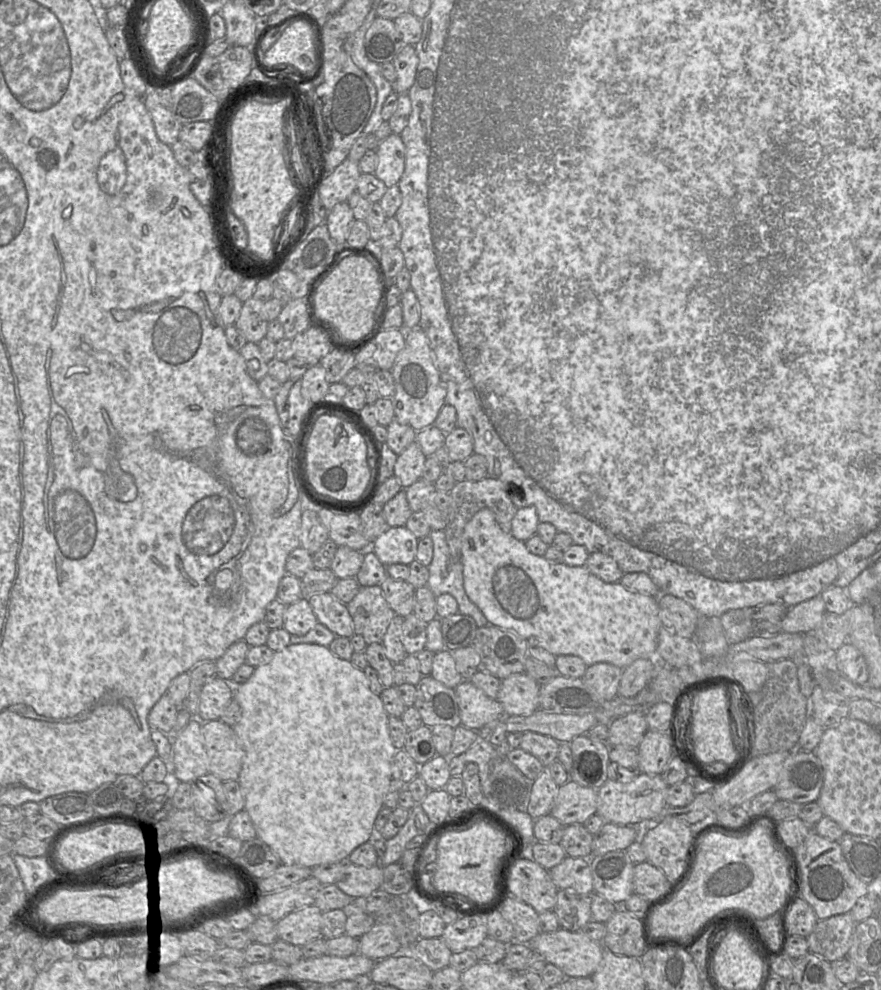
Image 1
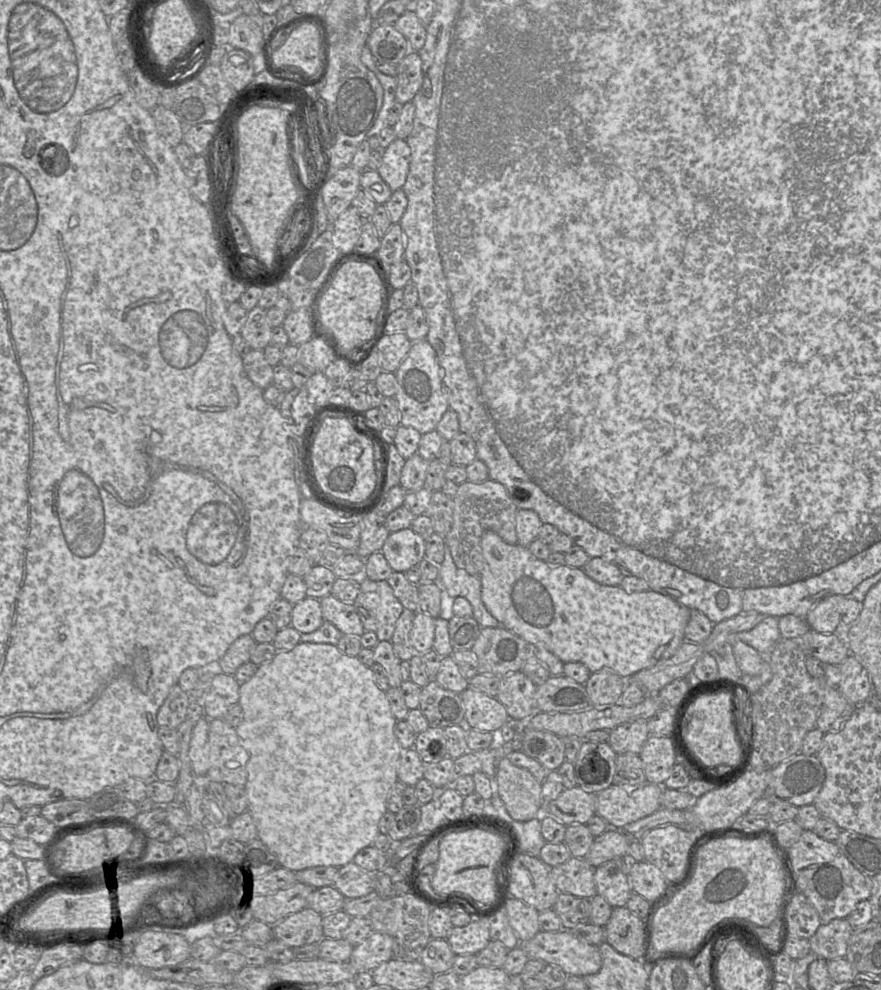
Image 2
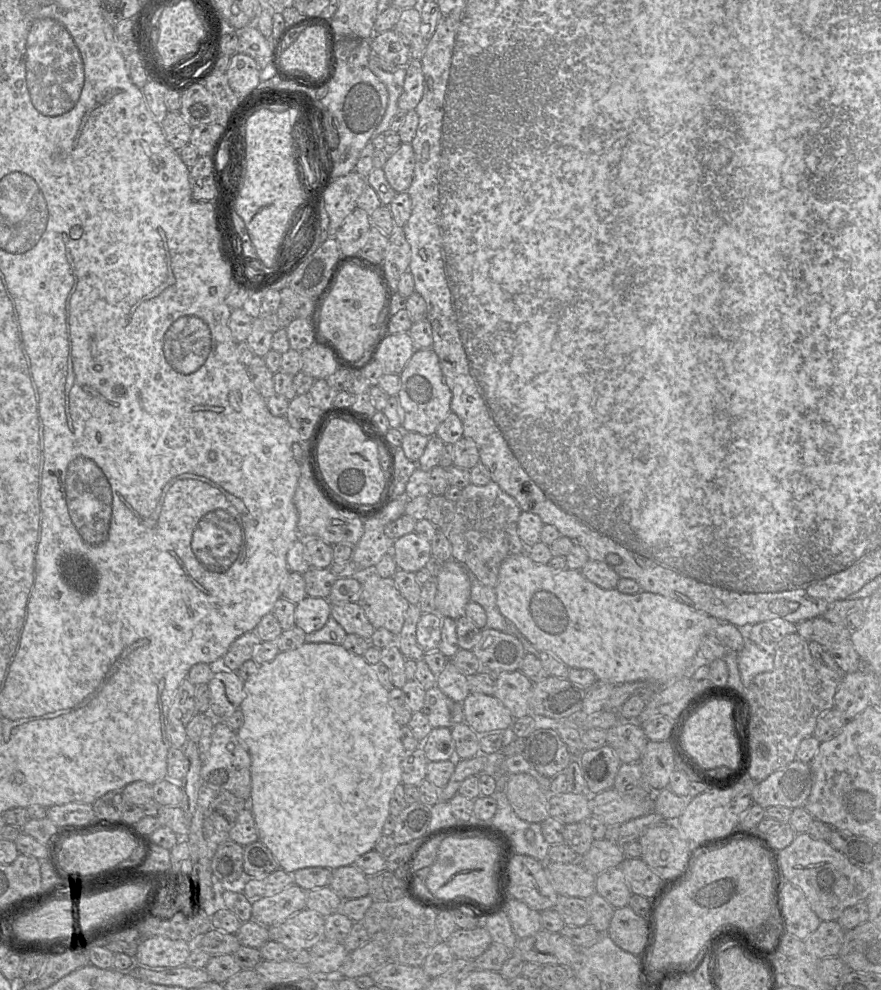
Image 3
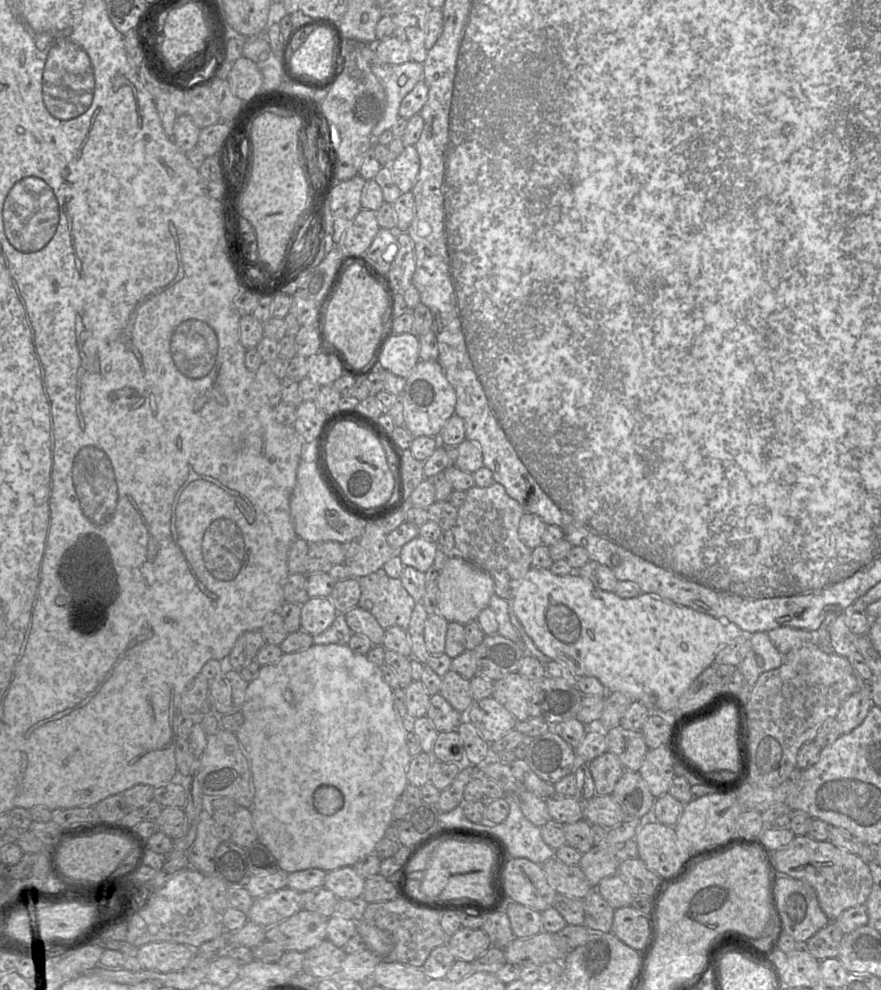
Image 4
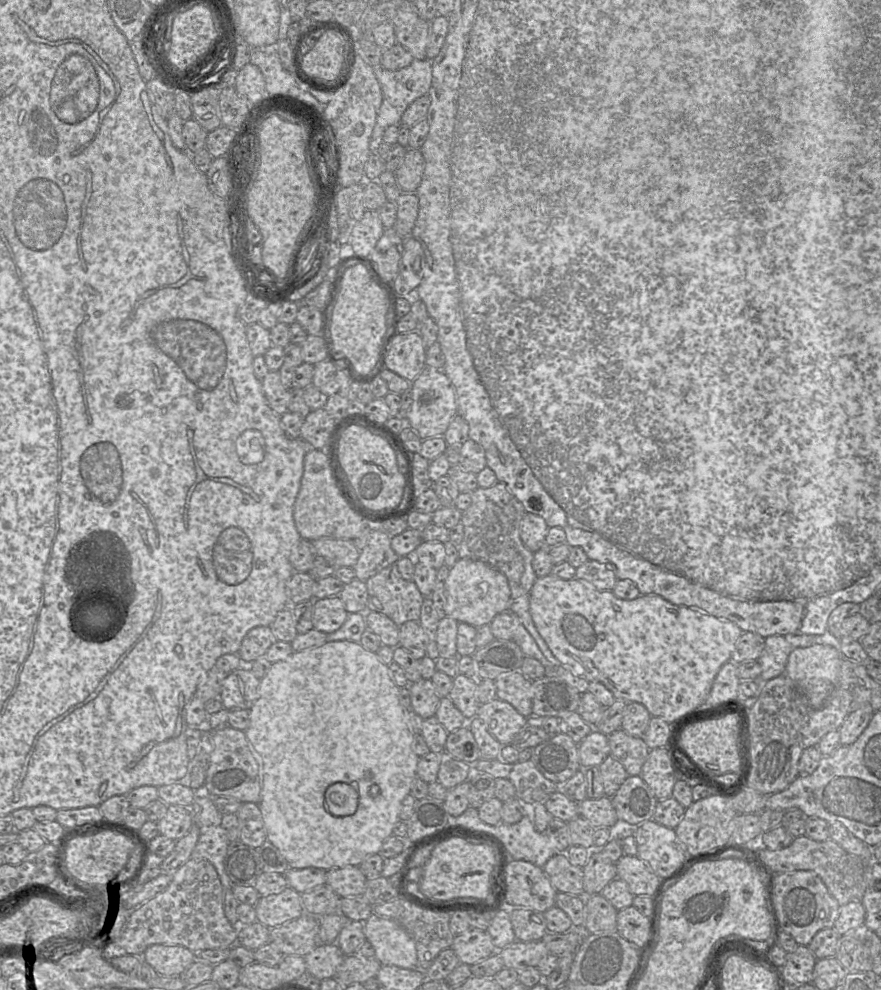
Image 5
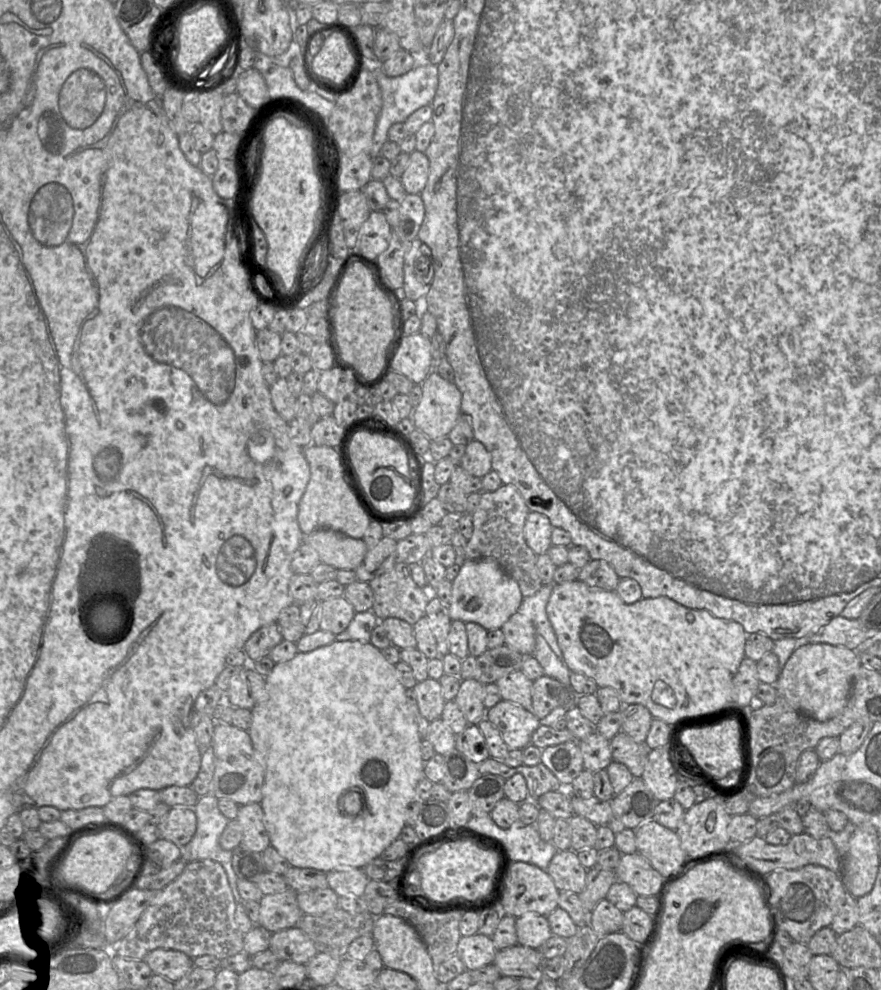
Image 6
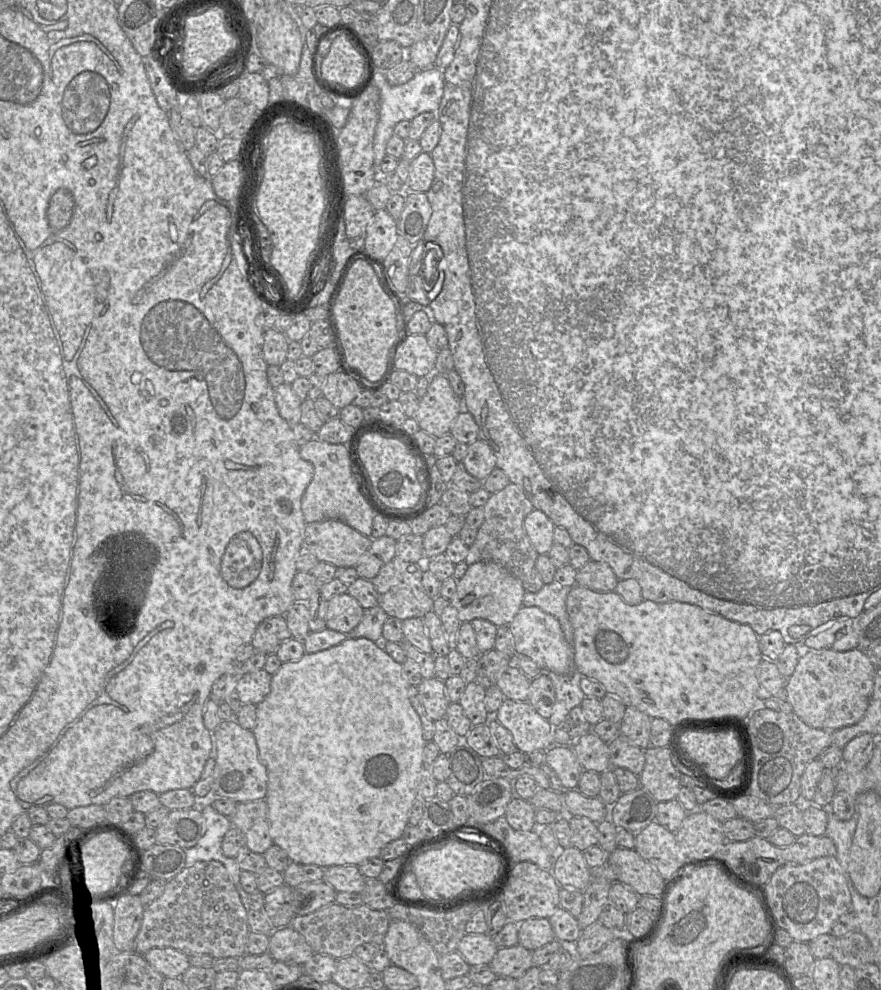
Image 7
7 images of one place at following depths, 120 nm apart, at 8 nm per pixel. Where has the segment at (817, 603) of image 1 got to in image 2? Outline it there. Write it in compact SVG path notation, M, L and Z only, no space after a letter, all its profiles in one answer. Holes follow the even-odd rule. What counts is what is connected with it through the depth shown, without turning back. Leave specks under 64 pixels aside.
M831 595L821 600L805 616L810 630L831 634L840 626L842 595Z

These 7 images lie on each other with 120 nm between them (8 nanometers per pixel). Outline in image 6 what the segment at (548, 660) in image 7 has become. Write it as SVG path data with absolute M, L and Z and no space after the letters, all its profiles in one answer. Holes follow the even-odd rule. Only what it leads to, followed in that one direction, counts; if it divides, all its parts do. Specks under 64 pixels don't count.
M516 612L506 621L501 629L504 633L505 645L524 656L533 655L538 632L529 618Z

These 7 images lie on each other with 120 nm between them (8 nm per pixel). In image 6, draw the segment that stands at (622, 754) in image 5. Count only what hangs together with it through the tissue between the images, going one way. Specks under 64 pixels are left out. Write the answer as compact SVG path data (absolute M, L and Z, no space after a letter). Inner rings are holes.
M622 730L610 740L613 760L625 764L634 777L642 777L649 753L646 743L633 740Z

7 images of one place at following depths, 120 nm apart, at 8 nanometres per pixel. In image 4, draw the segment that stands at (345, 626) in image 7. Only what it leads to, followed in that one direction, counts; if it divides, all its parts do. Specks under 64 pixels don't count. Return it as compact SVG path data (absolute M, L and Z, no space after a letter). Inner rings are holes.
M309 598L301 605L300 629L316 636L326 631L338 614L330 598Z

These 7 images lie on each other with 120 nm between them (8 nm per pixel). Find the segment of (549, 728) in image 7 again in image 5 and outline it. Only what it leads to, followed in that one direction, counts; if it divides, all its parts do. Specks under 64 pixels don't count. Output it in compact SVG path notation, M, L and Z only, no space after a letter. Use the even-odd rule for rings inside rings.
M495 698L481 704L479 717L489 733L501 745L509 745L514 737L528 724L528 718L520 714L510 703Z

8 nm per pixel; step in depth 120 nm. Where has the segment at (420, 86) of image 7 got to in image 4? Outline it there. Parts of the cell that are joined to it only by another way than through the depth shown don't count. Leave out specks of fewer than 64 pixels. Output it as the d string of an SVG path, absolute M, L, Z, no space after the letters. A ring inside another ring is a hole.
M409 61L401 65L370 66L386 94L384 113L373 129L370 146L378 145L379 137L391 130L399 116L402 100L416 84L424 80L423 64Z

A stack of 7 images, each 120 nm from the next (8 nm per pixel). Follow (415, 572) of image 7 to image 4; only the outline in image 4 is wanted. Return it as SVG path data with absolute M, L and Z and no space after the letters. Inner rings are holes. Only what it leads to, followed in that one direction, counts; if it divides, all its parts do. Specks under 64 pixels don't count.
M382 568L360 578L360 587L361 597L358 606L371 613L383 629L397 626L407 630L417 602L407 592L399 578L391 578Z

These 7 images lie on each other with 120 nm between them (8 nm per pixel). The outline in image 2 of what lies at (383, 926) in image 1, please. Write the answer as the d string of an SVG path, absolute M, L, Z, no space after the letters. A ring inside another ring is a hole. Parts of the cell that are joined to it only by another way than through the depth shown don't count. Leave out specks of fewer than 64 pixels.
M383 932L372 933L354 946L349 962L357 971L371 972L394 958L394 939Z

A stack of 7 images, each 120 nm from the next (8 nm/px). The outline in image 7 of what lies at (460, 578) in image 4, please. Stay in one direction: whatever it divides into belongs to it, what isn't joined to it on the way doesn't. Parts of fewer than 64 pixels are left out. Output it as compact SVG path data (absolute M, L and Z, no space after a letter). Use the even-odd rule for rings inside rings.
M479 561L469 565L464 576L457 581L456 592L450 601L461 622L484 619L501 627L509 626L523 606L526 592L521 580L502 565L492 561Z

